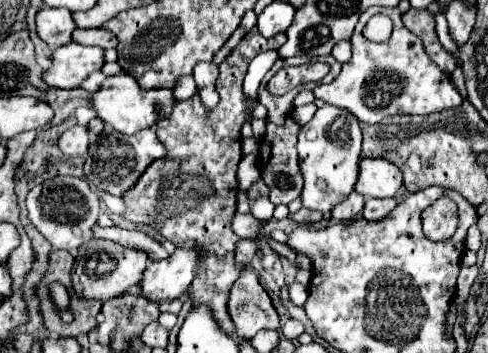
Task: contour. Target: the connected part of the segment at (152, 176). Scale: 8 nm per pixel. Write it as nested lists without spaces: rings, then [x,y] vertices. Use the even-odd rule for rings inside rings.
[[[253,27],[243,39],[241,43],[225,57],[225,61],[219,65],[219,77],[215,83],[217,93],[221,95],[221,101],[215,109],[211,109],[207,113],[207,109],[203,106],[199,93],[186,101],[178,101],[173,105],[173,111],[167,119],[157,121],[157,137],[159,141],[165,145],[167,153],[163,159],[153,161],[145,173],[137,179],[137,183],[125,191],[121,195],[121,199],[125,201],[125,213],[123,217],[133,223],[133,225],[145,225],[151,229],[157,229],[165,239],[169,239],[173,245],[181,247],[187,241],[193,239],[199,255],[201,255],[201,269],[197,269],[197,277],[191,285],[191,295],[193,295],[193,303],[197,305],[197,301],[205,301],[205,305],[213,307],[213,313],[217,317],[217,323],[221,325],[221,329],[225,329],[225,333],[233,331],[233,321],[227,313],[227,291],[229,285],[233,285],[233,281],[241,275],[241,271],[245,269],[243,265],[235,263],[235,249],[237,243],[241,241],[233,231],[231,231],[231,219],[237,211],[237,165],[241,161],[241,125],[247,119],[249,109],[245,107],[245,93],[243,93],[243,79],[247,73],[247,67],[251,63],[251,59],[267,49],[273,49],[273,39],[265,39],[257,33],[257,27]]]

